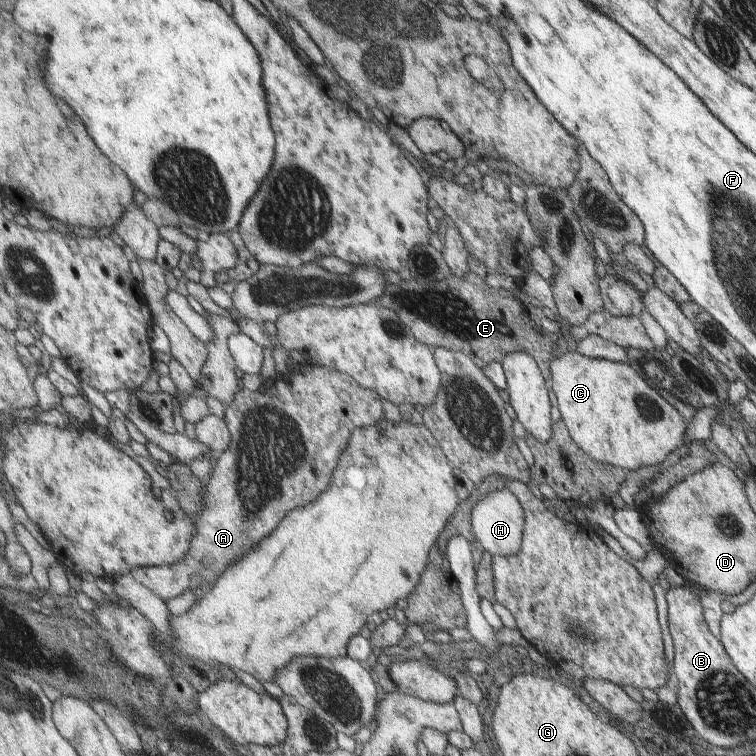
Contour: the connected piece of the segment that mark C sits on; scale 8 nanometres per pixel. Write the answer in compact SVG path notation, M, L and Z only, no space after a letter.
M567 351L553 357L549 363L549 372L550 385L553 387L553 394L556 394L556 407L569 436L589 458L593 458L596 462L607 462L629 472L641 466L661 465L667 454L685 444L683 418L628 364Z

